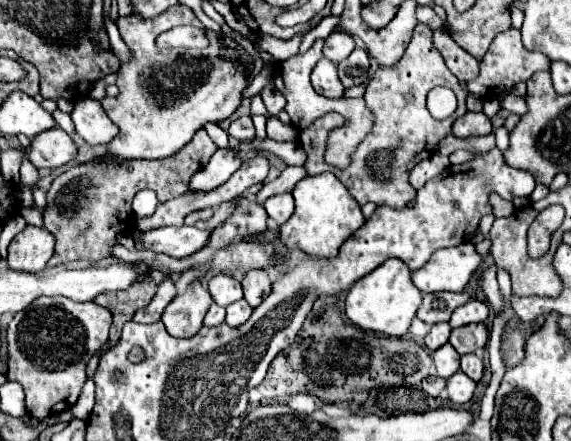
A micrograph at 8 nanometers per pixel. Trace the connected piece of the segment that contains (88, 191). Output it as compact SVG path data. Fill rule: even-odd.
M202 128L180 152L164 160L130 160L128 164L108 164L106 160L98 158L62 172L52 182L48 190L48 206L44 208L44 228L56 238L54 256L50 258L48 266L58 266L68 260L108 258L110 246L116 244L116 236L132 232L134 218L128 218L128 206L134 194L150 188L156 192L160 202L182 196L188 190L192 174L204 168L216 150L216 144Z

